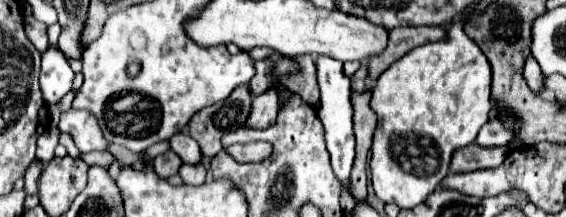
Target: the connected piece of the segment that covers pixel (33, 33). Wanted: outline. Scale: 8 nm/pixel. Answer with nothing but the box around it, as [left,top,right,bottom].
[24,16,49,52]

